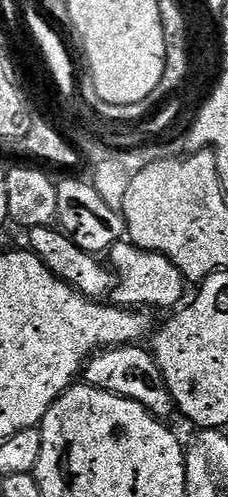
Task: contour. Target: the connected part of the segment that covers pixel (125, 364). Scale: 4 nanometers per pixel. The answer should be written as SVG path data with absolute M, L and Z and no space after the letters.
M132 344L110 348L109 350L113 357L107 357L103 352L101 353L105 361L100 361L98 356L94 356L92 359L96 361L97 365L94 365L91 361L88 362L93 366L93 380L89 382L89 385L103 389L106 393L118 393L121 397L137 401L154 417L167 419L168 424L178 438L186 439L185 437L191 435L193 437L195 426L188 418L178 412L178 405L173 400L172 391L170 391L168 383L161 373L161 369L157 364L157 358L148 348L137 348L141 347Z

